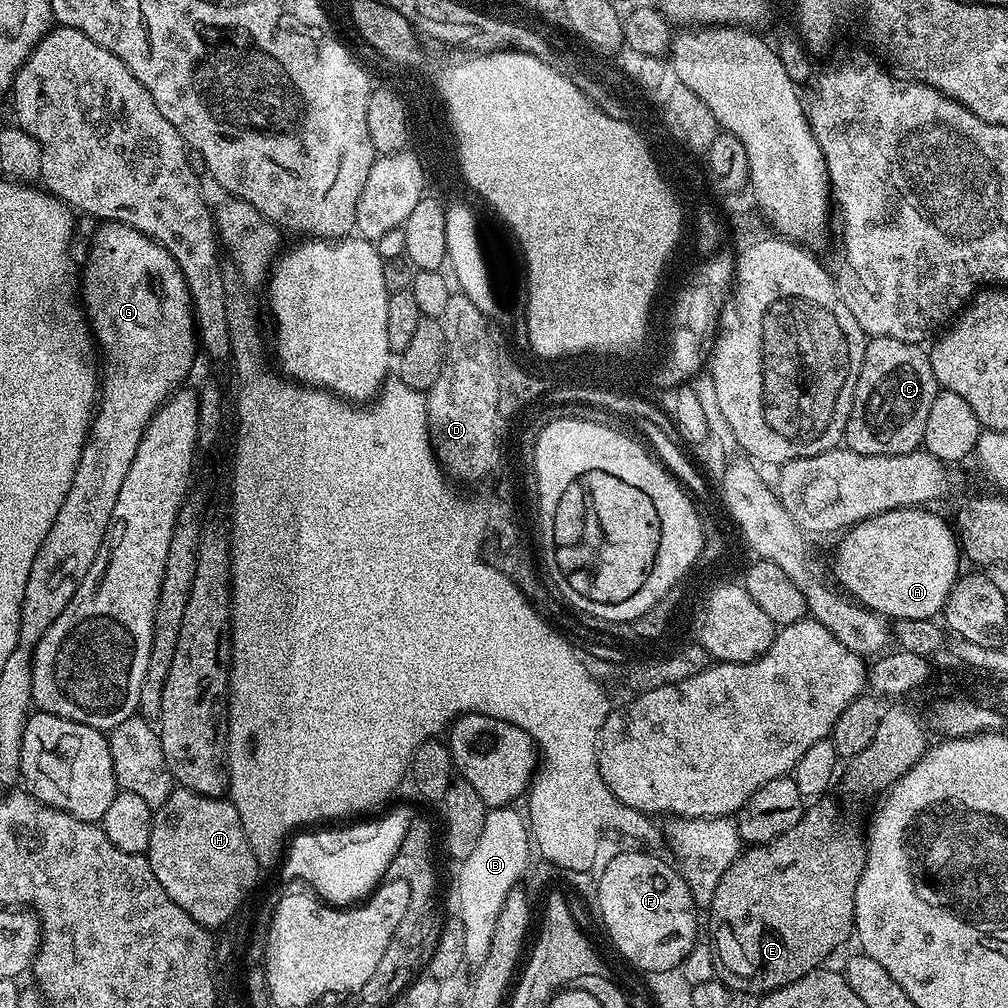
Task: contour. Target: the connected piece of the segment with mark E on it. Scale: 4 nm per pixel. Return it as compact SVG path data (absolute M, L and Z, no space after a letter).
M820 798L815 801L816 804L805 811L804 816L798 822L798 826L790 826L790 830L786 830L786 834L778 834L778 838L774 838L765 844L751 845L747 850L741 851L740 855L726 870L718 882L717 889L714 890L713 904L706 910L708 916L708 932L712 935L710 945L715 956L715 963L718 965L719 979L723 980L724 985L731 988L733 993L749 992L753 998L759 998L766 992L773 992L782 986L786 986L790 982L798 982L798 978L802 978L806 974L810 974L815 968L821 967L825 963L824 960L831 954L835 948L840 948L849 939L854 936L856 927L856 915L854 914L854 898L858 890L858 882L862 878L862 870L866 866L866 858L868 857L868 849L866 847L865 837L860 836L860 832L856 829L856 824L852 820L844 820L844 812L829 798Z

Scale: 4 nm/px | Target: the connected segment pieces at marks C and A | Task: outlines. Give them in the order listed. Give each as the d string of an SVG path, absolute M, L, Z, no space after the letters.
M871 337L854 386L854 402L843 443L866 455L902 455L919 449L924 443L926 418L937 391L932 361L921 345L907 344L898 338Z
M909 507L890 509L889 512L880 513L877 516L872 516L868 520L864 520L859 524L855 524L848 528L843 533L844 541L836 548L836 557L832 560L832 572L836 575L835 583L839 585L841 589L855 603L864 605L865 608L869 608L871 612L877 612L880 617L891 618L893 621L900 619L928 619L939 617L944 610L944 603L946 598L950 594L950 590L956 585L958 577L961 575L962 569L960 569L960 560L962 561L962 549L958 543L957 533L954 531L953 525L948 524L940 516L935 516L927 507Z

